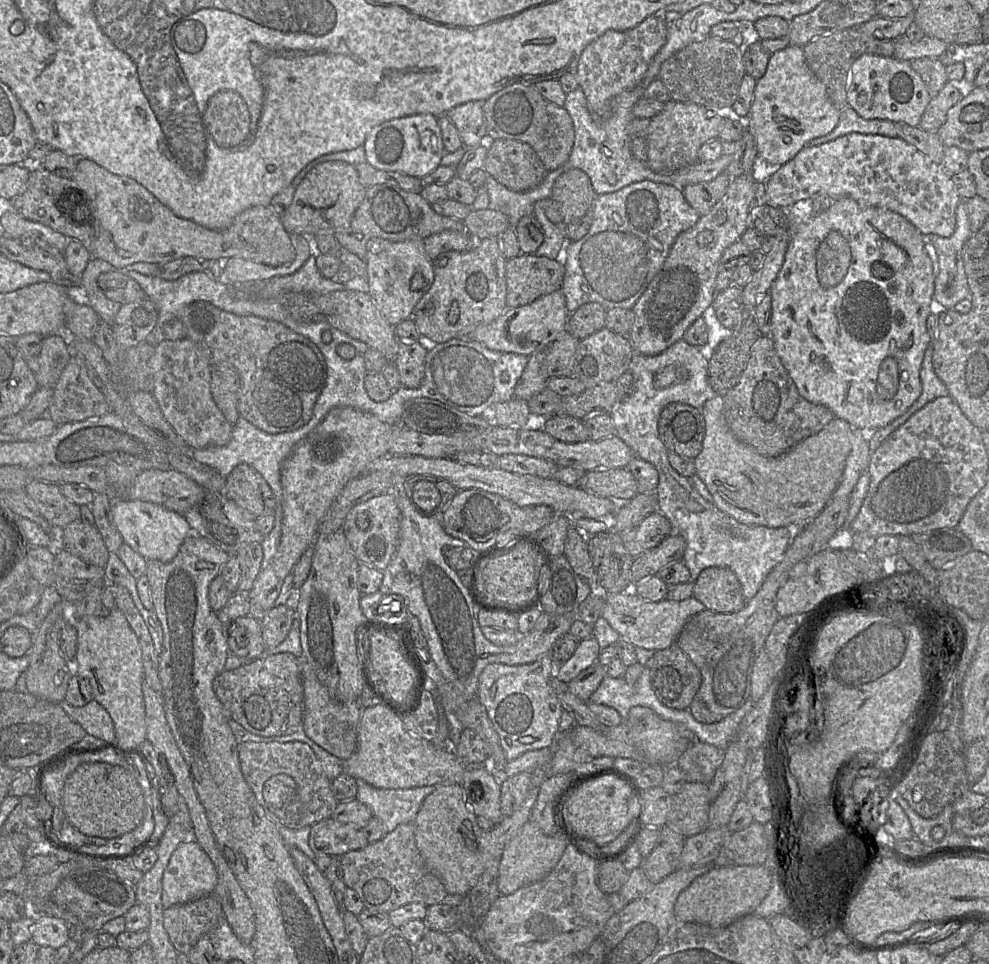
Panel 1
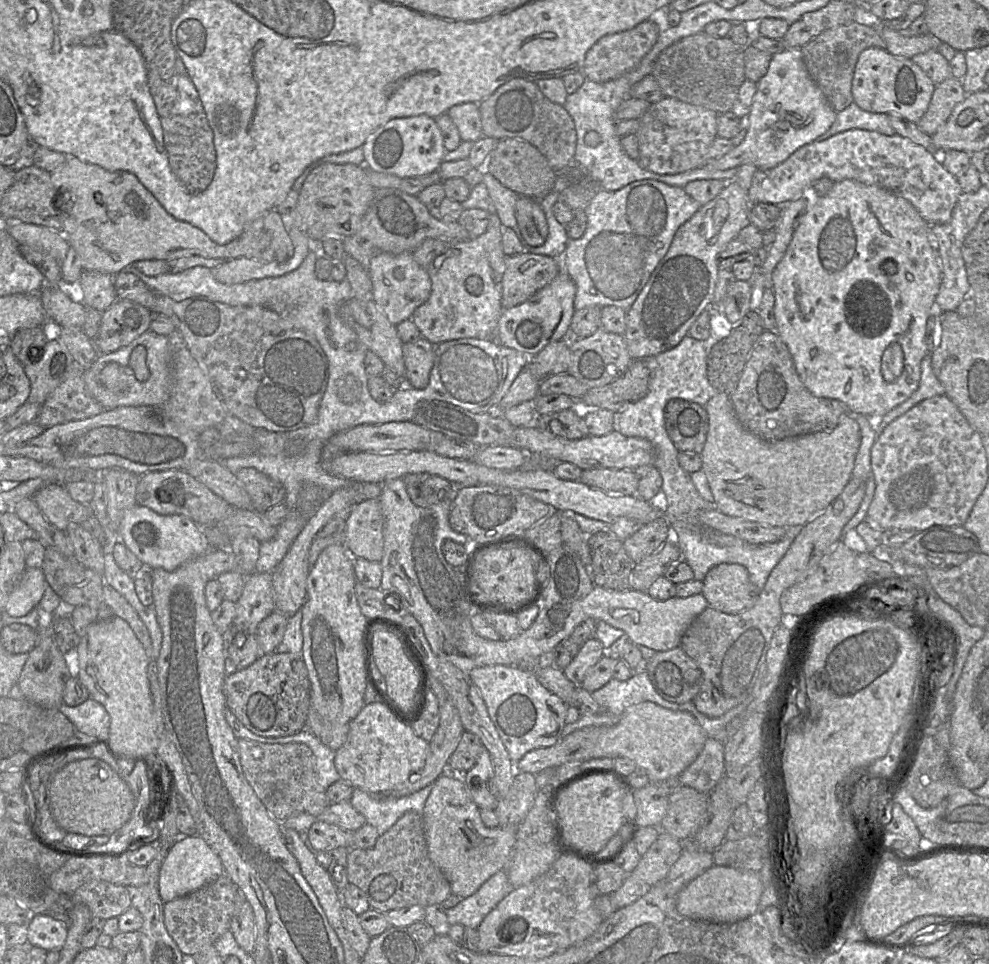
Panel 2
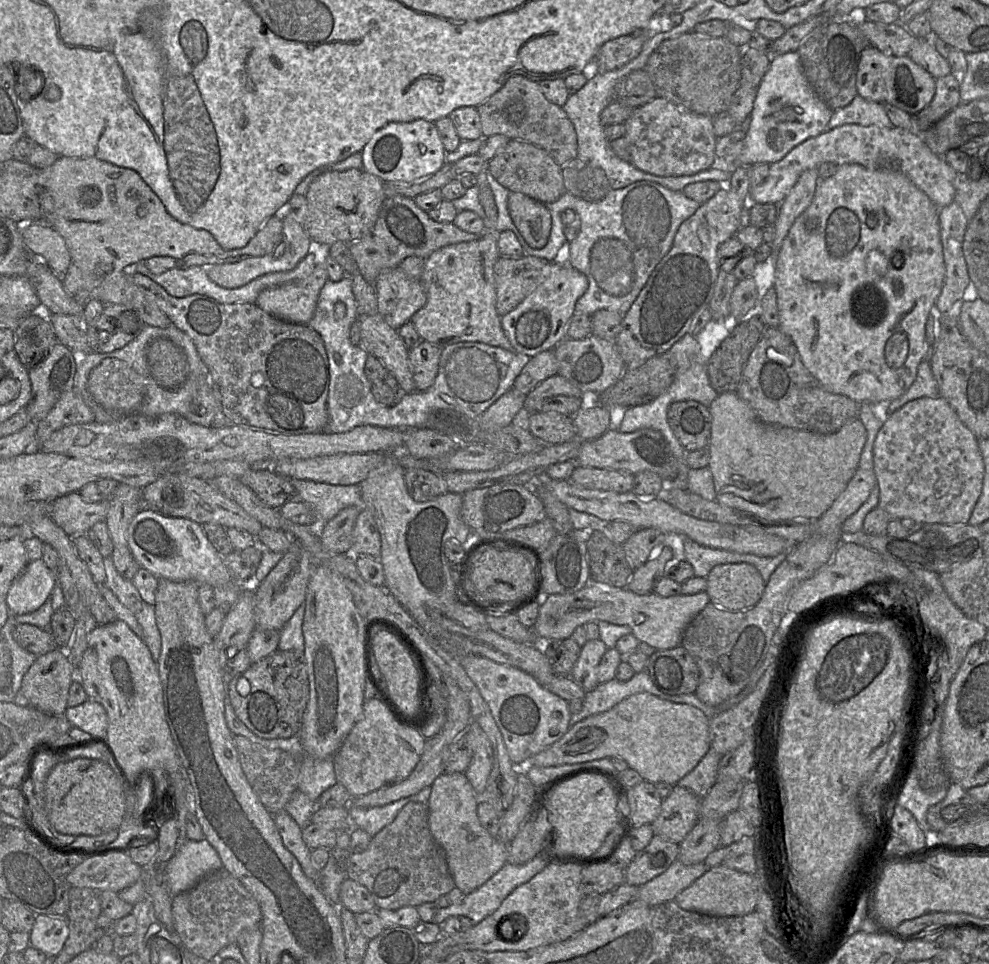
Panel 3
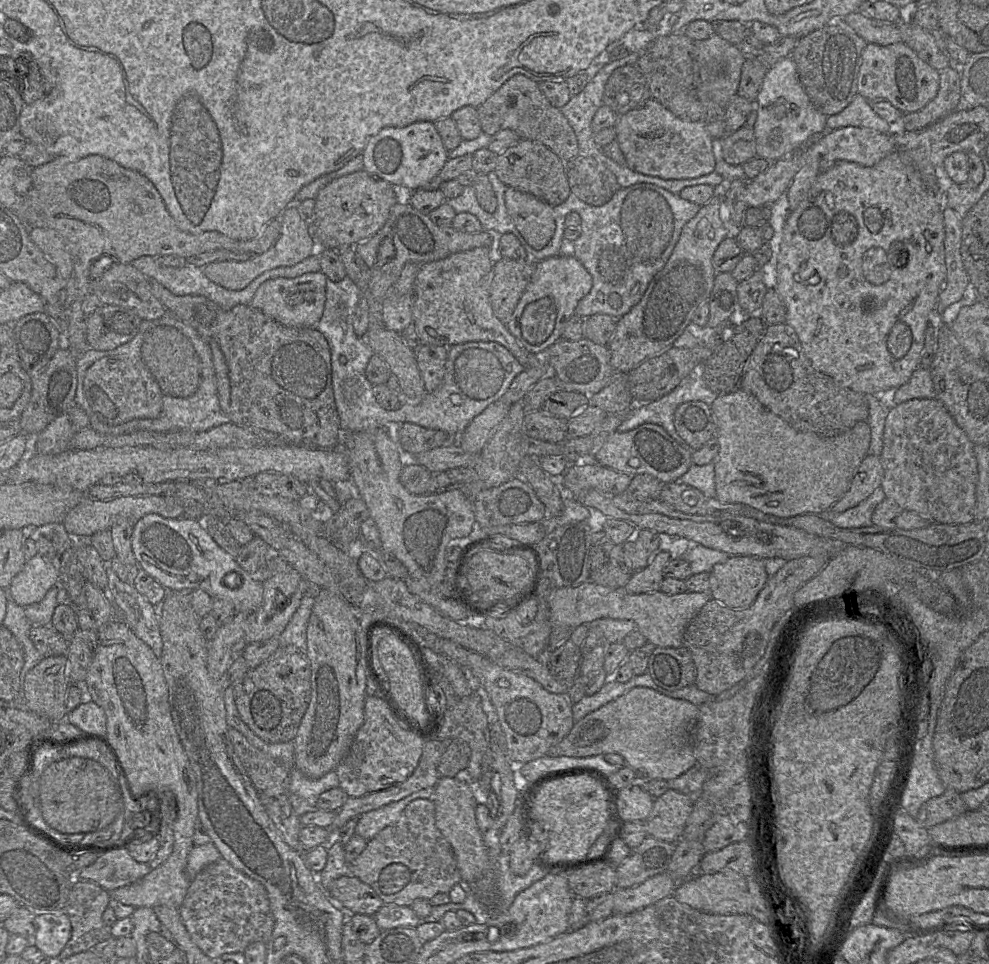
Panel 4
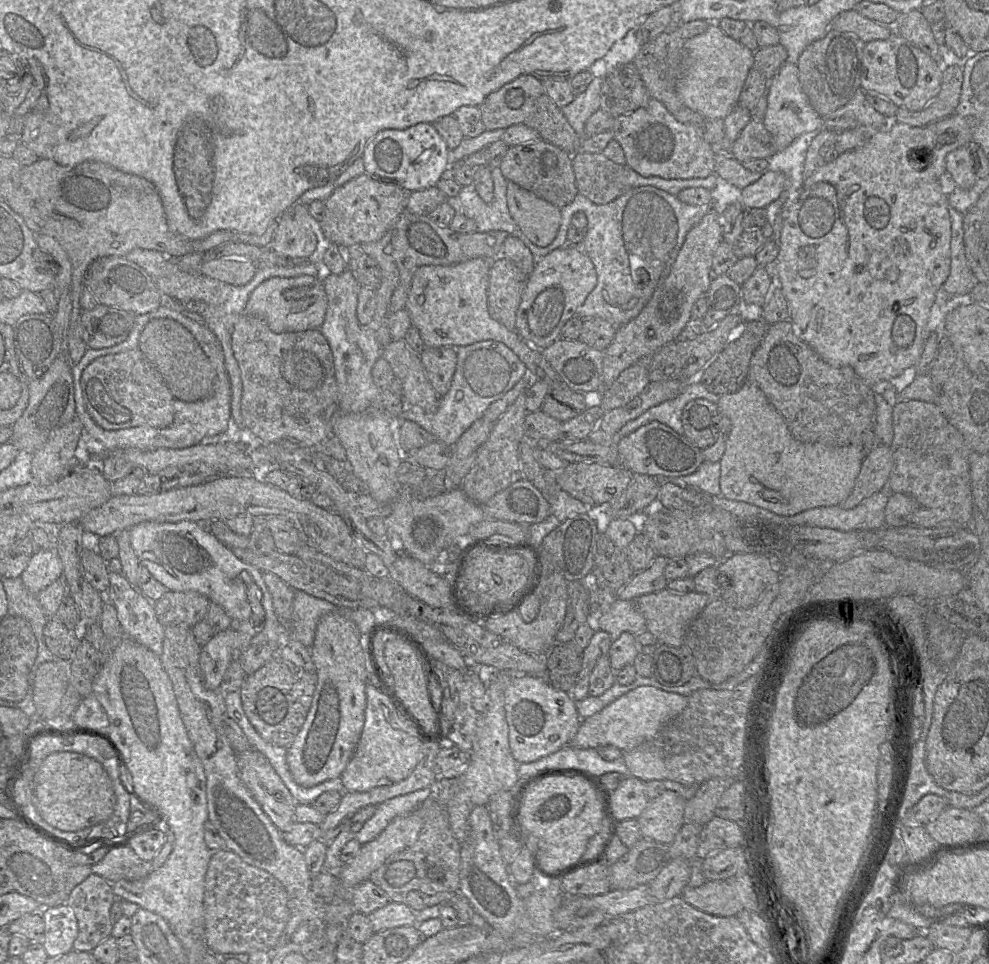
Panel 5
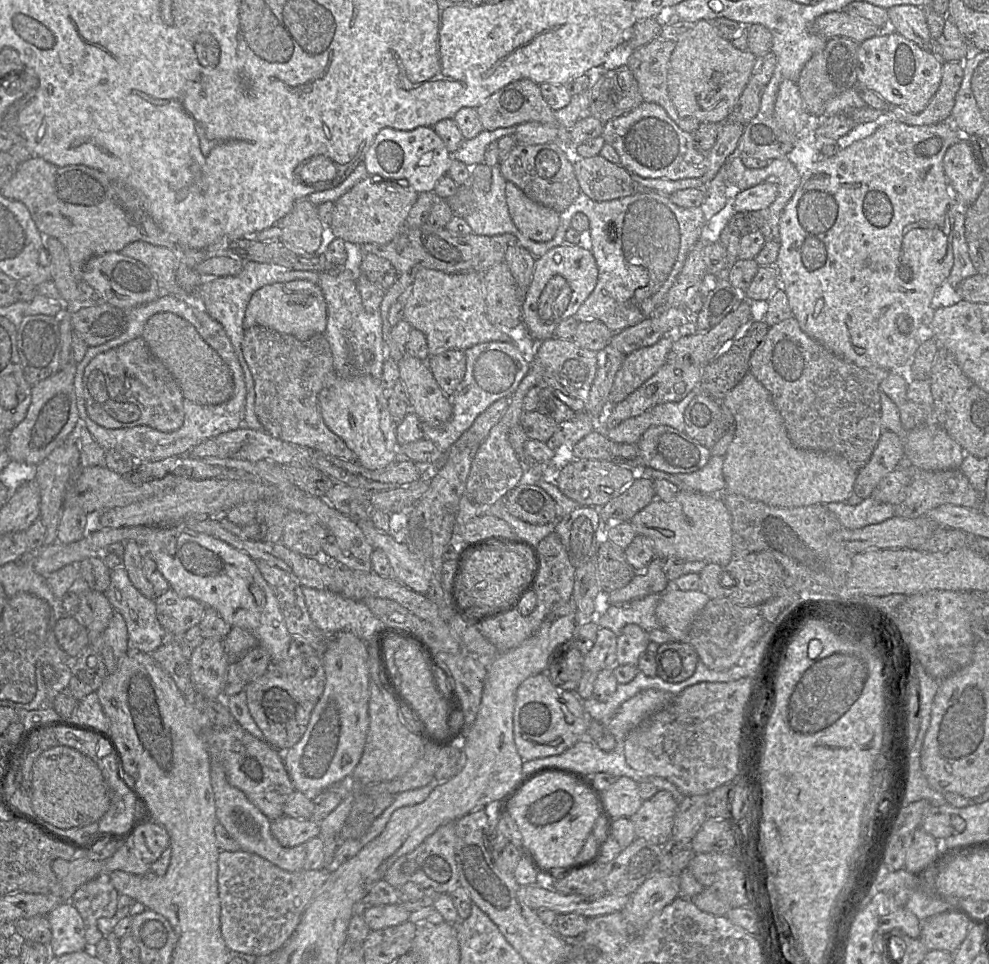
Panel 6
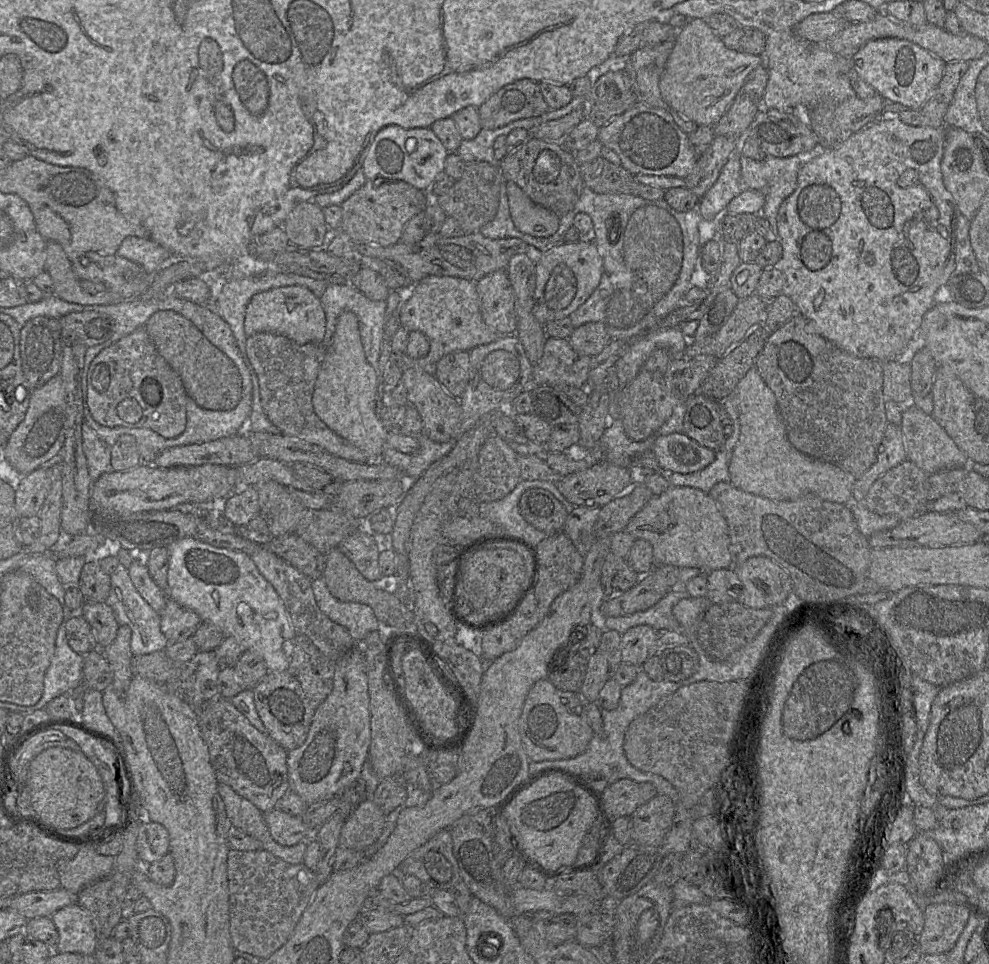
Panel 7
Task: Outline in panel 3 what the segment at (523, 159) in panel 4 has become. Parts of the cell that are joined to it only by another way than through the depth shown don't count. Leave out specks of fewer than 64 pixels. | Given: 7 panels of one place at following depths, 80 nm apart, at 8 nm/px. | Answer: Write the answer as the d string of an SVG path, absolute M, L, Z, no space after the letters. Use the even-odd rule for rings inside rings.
M522 140L510 141L487 163L486 170L510 192L523 193L543 204L558 200L565 192L562 167L542 148Z

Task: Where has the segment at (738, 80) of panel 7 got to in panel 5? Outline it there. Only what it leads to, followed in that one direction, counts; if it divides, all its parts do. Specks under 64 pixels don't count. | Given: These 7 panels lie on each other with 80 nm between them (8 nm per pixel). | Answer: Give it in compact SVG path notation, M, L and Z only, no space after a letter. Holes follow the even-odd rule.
M710 23L704 33L685 40L684 50L684 72L677 83L678 97L705 120L724 119L739 103L748 73L754 67L755 51L726 35L717 23Z

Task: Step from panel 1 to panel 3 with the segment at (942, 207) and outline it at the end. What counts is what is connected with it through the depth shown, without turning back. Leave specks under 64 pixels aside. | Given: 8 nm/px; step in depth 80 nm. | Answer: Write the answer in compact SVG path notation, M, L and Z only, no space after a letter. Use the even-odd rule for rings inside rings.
M846 124L804 141L780 161L769 164L766 179L758 186L751 188L749 202L780 205L804 171L818 169L822 163L826 162L837 166L857 164L874 170L898 170L923 191L938 208L954 201L956 172L945 162L943 156L934 154L925 145L921 132L897 127Z

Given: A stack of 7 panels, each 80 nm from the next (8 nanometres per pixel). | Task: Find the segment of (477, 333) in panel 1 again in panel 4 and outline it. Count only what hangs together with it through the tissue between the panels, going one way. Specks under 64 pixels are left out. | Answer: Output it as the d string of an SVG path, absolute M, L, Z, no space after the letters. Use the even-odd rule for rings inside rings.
M558 255L535 263L536 270L505 325L528 352L544 356L562 338L565 324L575 315L578 302L590 292L593 279L574 256Z

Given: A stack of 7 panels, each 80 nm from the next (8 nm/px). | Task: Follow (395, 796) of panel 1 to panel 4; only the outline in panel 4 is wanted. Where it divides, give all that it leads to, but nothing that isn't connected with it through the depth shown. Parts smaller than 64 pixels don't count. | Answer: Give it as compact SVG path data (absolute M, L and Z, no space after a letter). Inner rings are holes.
M428 787L414 792L399 801L391 802L378 809L361 814L357 818L355 834L367 841L371 840L382 829L394 824L410 802L419 798L431 799L433 801L433 794L434 788Z

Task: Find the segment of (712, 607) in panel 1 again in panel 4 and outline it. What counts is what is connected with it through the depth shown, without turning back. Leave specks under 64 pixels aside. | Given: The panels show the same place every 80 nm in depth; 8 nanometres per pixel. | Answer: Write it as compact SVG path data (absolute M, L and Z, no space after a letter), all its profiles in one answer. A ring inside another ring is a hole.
M731 556L710 571L710 596L731 609L749 607L769 579L764 559Z

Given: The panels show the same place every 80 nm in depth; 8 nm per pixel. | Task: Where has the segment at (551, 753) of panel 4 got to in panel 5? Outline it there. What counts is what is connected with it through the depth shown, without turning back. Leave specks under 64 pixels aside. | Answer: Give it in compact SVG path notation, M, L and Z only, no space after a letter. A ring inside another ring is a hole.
M640 686L622 695L598 713L582 719L569 745L581 749L613 745L622 752L629 752L652 740L667 723L685 709L687 703L688 697L665 692L653 686Z

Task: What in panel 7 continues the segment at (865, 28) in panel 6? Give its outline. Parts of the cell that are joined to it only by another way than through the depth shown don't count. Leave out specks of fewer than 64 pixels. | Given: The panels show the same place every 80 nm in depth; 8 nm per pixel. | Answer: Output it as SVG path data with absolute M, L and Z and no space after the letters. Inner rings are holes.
M831 12L815 13L799 22L794 34L812 43L822 43L853 23L857 22L847 22Z

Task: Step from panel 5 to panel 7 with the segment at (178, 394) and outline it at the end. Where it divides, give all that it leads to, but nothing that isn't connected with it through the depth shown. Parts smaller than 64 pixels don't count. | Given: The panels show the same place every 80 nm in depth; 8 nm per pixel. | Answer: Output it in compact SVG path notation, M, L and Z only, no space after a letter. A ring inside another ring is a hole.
M162 310L148 319L144 327L158 353L180 376L188 400L192 400L204 409L218 411L232 410L239 404L242 398L242 384L237 366L222 351L211 344L191 321L174 311Z

